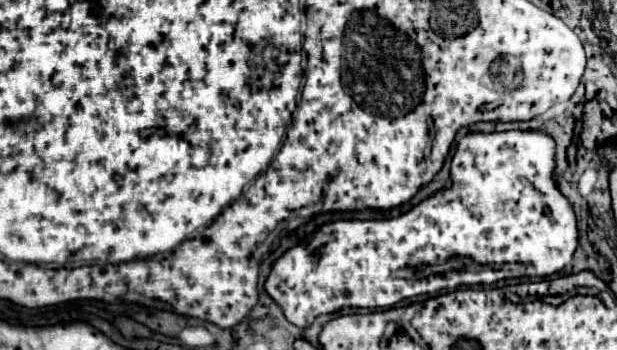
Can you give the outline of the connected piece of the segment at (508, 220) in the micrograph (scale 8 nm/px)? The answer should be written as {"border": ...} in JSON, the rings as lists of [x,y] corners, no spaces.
{"border":[[[512,130],[512,132],[492,132],[492,134],[482,134],[482,132],[468,134],[468,136],[458,144],[456,154],[454,154],[454,158],[452,158],[452,166],[450,166],[450,180],[452,180],[452,184],[450,184],[450,188],[444,188],[444,190],[436,192],[434,196],[430,196],[430,198],[426,198],[424,202],[420,202],[418,206],[414,206],[408,214],[402,214],[402,216],[398,216],[398,218],[390,218],[390,220],[338,220],[338,222],[332,222],[332,224],[322,226],[322,232],[332,234],[334,240],[328,242],[328,244],[324,244],[324,246],[320,246],[320,248],[316,250],[318,262],[314,262],[314,260],[310,258],[310,254],[308,254],[308,250],[306,250],[304,246],[294,246],[294,248],[290,248],[290,250],[272,266],[272,272],[270,272],[268,280],[266,280],[266,292],[272,296],[272,300],[274,300],[278,306],[282,306],[286,318],[288,318],[294,326],[298,326],[298,328],[304,330],[304,328],[308,328],[308,326],[314,322],[316,316],[326,314],[326,312],[336,312],[336,310],[340,310],[342,306],[356,306],[356,308],[378,308],[378,306],[380,306],[380,308],[386,308],[386,306],[394,306],[396,302],[400,302],[400,300],[404,300],[404,298],[412,298],[412,296],[418,296],[418,294],[432,294],[432,292],[436,294],[438,290],[456,290],[458,286],[472,286],[472,284],[492,284],[492,282],[498,282],[498,280],[506,278],[504,272],[496,272],[496,270],[494,270],[494,272],[486,270],[486,272],[480,272],[480,274],[472,274],[472,272],[464,270],[464,272],[452,272],[452,278],[442,278],[442,280],[440,280],[440,278],[438,278],[438,280],[426,278],[426,280],[418,280],[418,282],[394,280],[394,278],[392,278],[392,272],[396,272],[396,270],[400,270],[400,268],[412,268],[412,270],[416,270],[416,268],[424,268],[424,266],[444,264],[444,262],[448,262],[452,256],[460,256],[462,260],[474,262],[474,264],[480,264],[480,266],[520,262],[520,264],[532,266],[532,276],[546,278],[546,276],[562,270],[562,268],[570,262],[570,258],[572,258],[572,254],[574,254],[574,250],[576,250],[576,246],[578,246],[576,216],[574,216],[574,210],[572,210],[570,202],[568,202],[568,200],[560,194],[560,190],[556,188],[556,182],[554,182],[554,178],[552,178],[554,166],[556,166],[556,164],[554,164],[554,140],[552,140],[548,134],[534,132],[534,130],[530,130],[530,132]]]}

